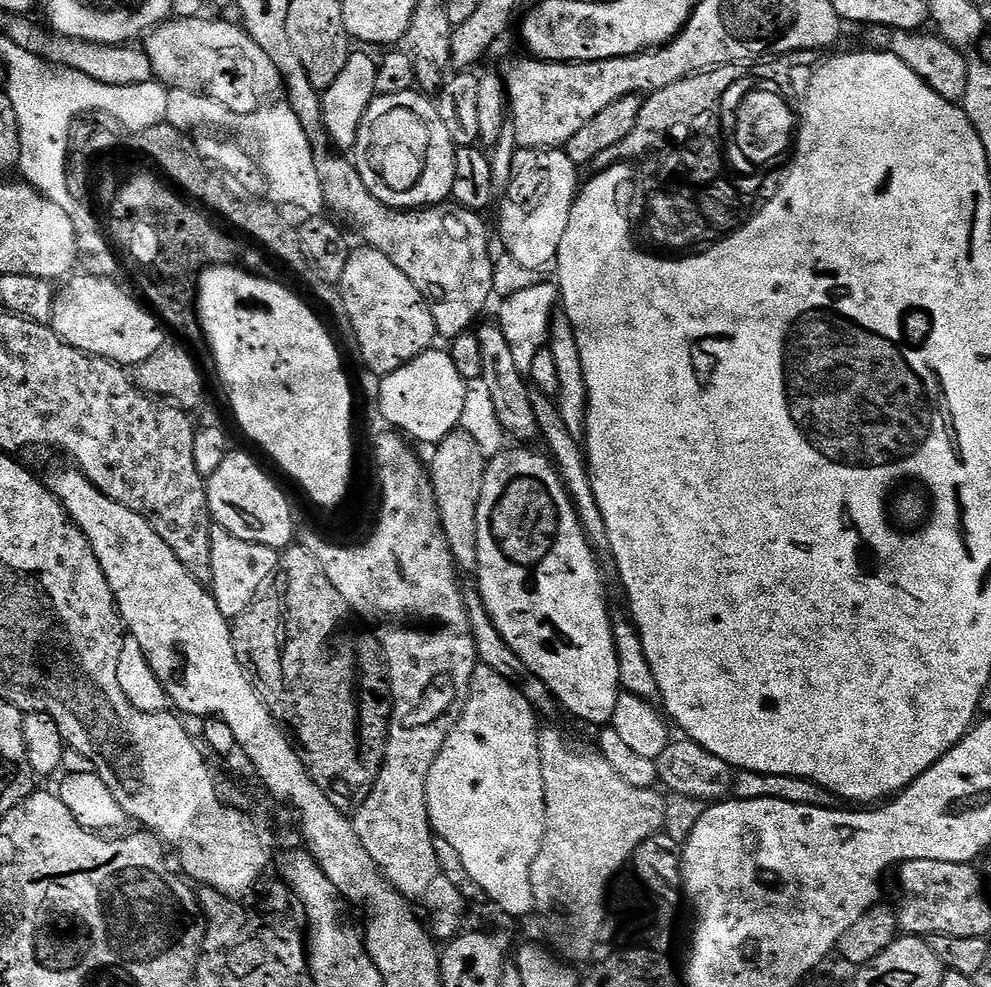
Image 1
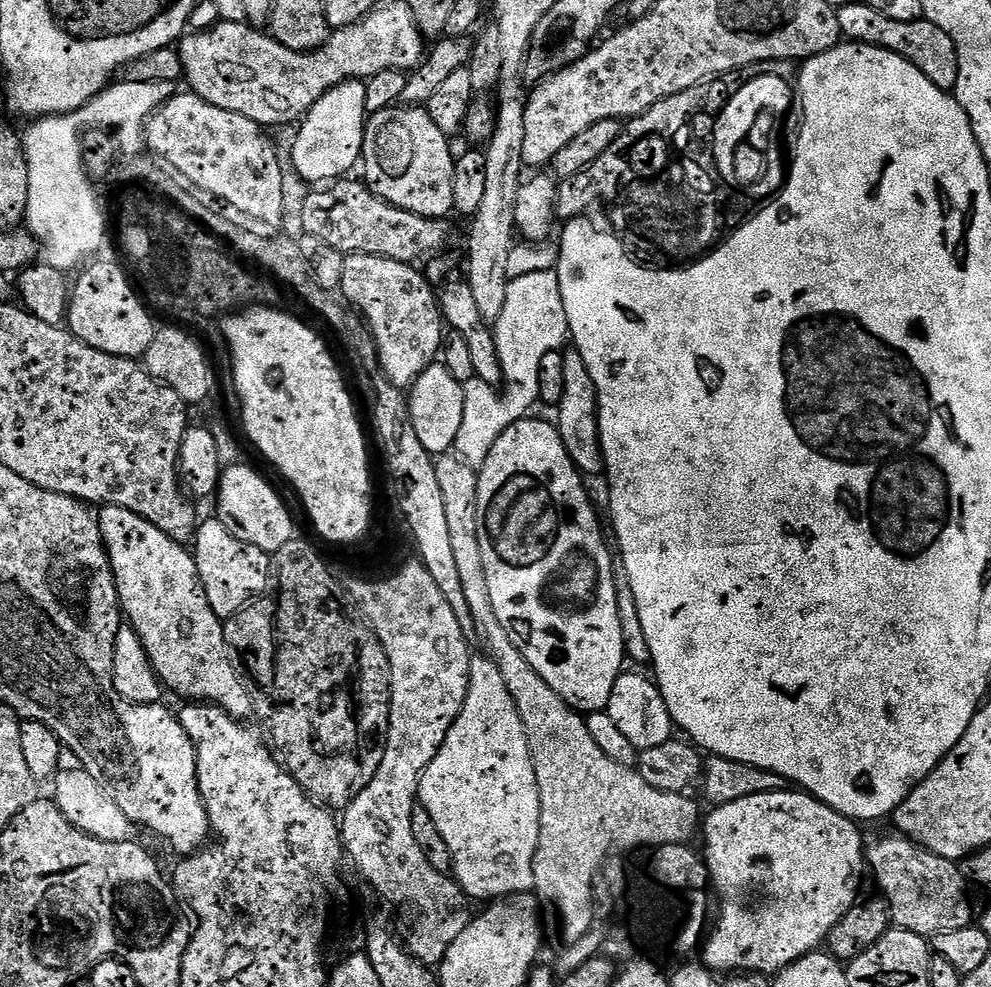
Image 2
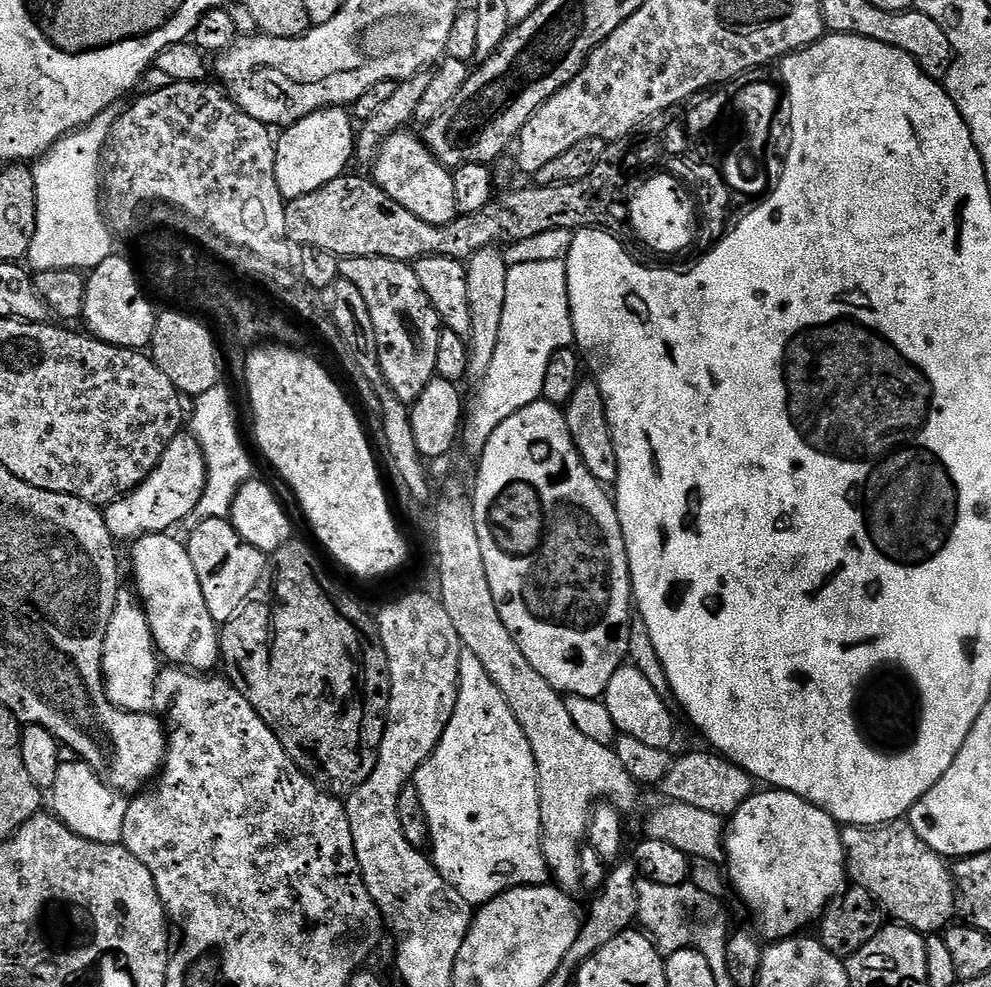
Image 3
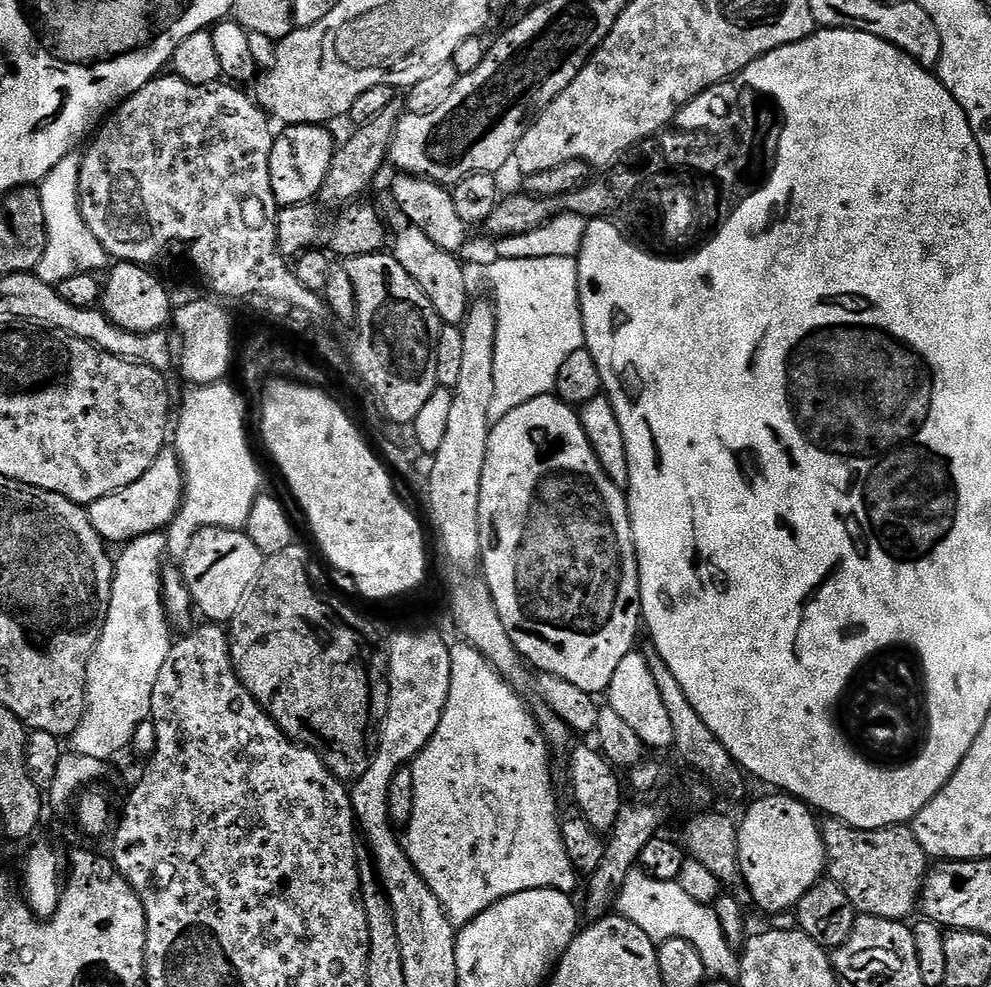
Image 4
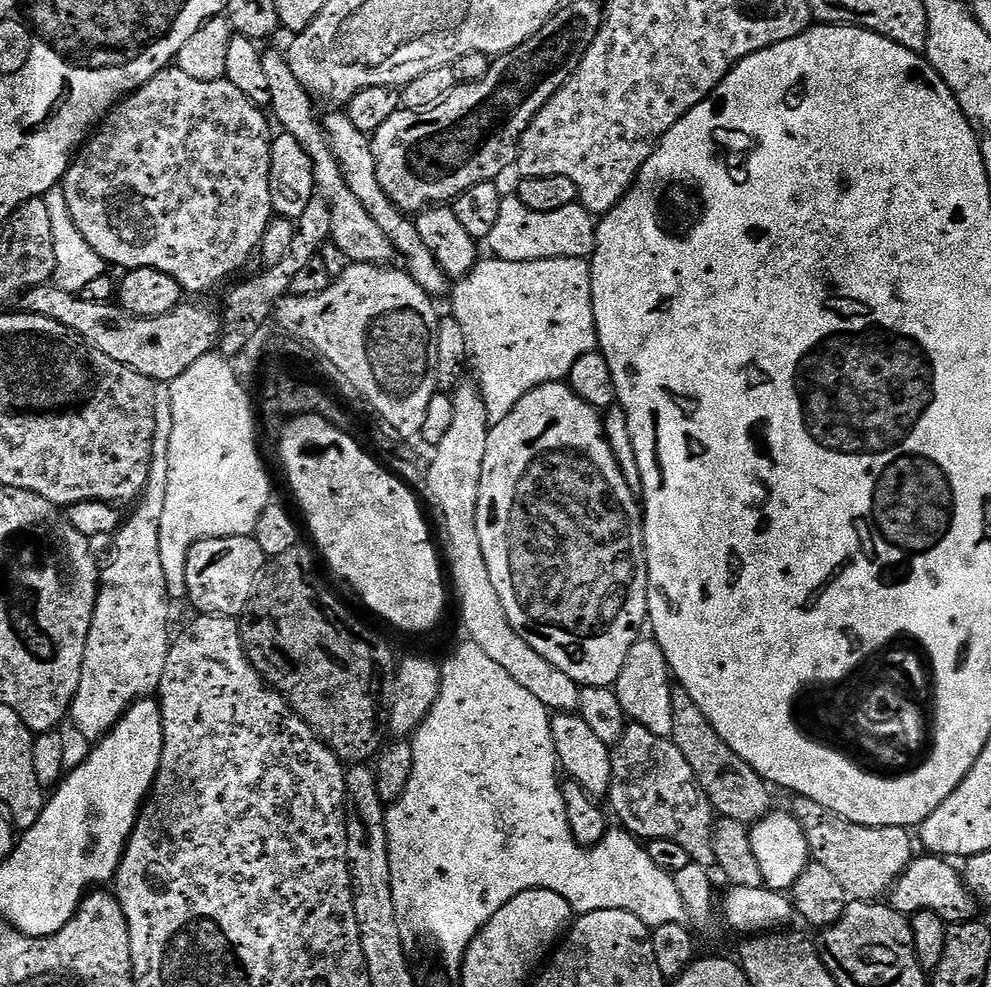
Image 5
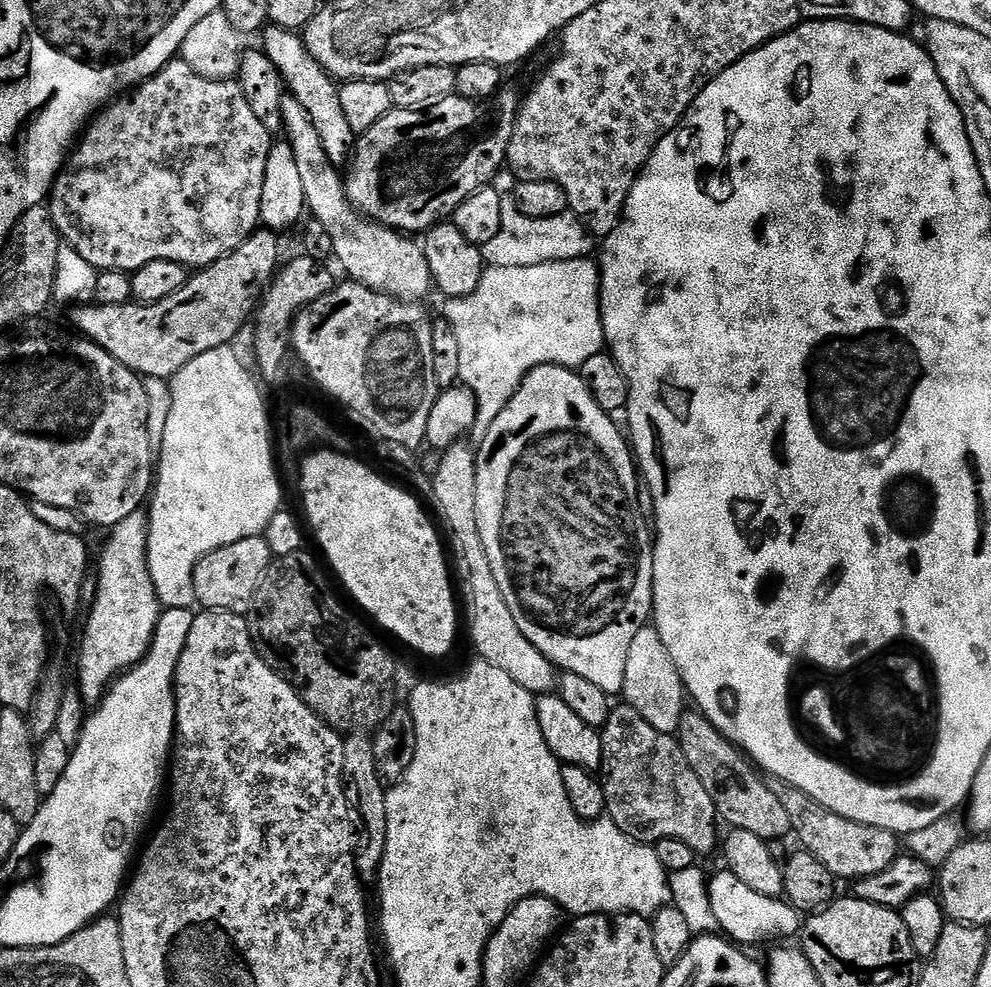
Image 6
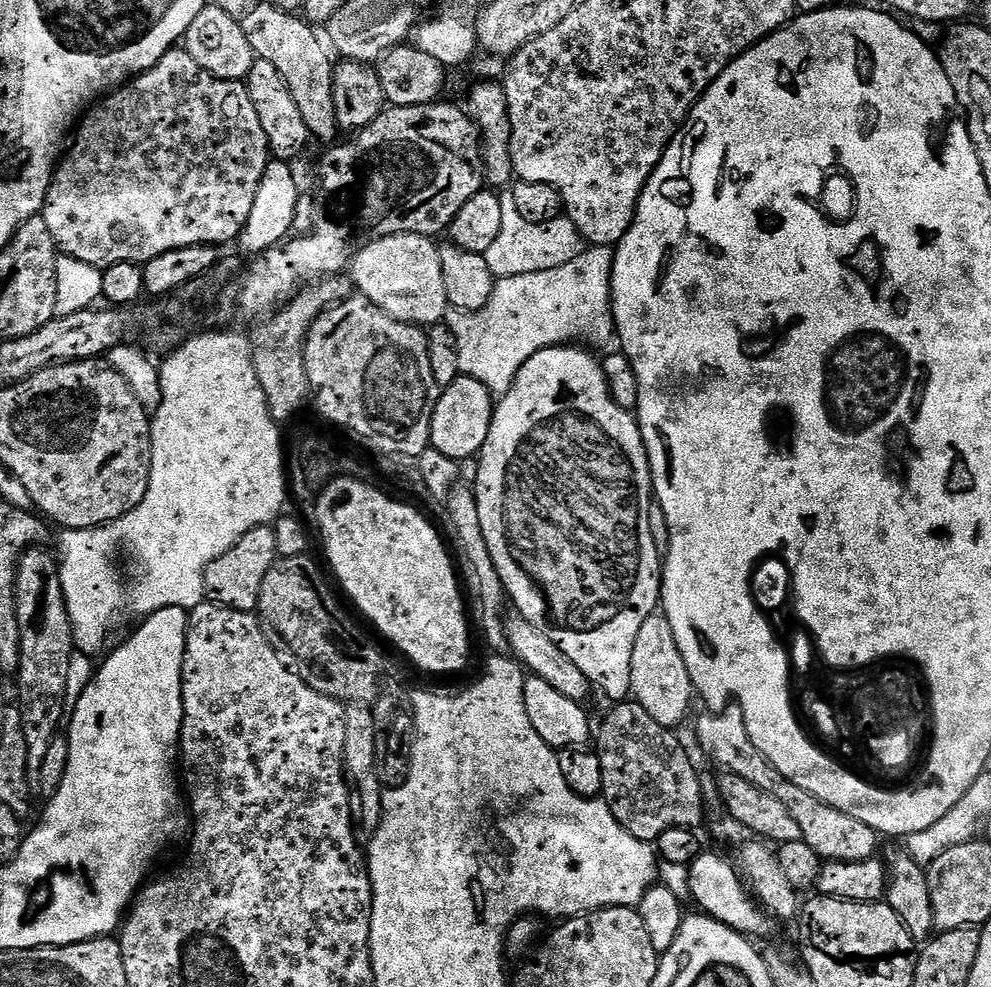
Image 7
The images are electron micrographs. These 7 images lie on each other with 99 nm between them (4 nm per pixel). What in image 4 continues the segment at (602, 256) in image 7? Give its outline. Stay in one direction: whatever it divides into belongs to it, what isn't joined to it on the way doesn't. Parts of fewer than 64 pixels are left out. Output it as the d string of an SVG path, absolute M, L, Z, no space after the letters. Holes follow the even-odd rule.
M510 258L509 260L493 259L493 264L488 264L481 270L480 276L488 283L490 299L496 305L496 345L494 346L494 402L490 402L490 418L495 422L501 420L506 414L510 414L510 410L518 410L518 406L522 406L526 402L530 402L539 396L549 395L556 387L556 379L558 378L558 370L562 370L562 362L566 362L566 358L570 358L570 354L574 354L574 350L585 347L584 342L584 323L582 322L582 310L580 309L580 287L578 286L578 266L573 258Z

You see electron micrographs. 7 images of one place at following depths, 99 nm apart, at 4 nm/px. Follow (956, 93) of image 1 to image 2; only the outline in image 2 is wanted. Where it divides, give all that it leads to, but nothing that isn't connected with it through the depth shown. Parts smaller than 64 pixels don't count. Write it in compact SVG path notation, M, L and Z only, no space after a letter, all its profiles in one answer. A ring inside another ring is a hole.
M854 2L850 6L842 6L836 9L840 35L845 41L854 44L869 44L875 48L885 48L896 52L899 56L905 56L911 64L918 66L934 86L938 86L943 92L952 92L958 82L960 59L956 44L950 42L950 34L946 30L938 30L934 22L929 20L915 20L914 22L894 22L894 18L886 18L878 10L870 6L862 6Z

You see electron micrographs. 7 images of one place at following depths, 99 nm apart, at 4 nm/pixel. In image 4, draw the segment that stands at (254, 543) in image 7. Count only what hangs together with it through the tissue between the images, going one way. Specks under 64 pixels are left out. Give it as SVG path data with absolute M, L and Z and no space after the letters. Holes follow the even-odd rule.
M203 528L190 538L190 546L182 557L182 571L184 581L192 595L195 611L204 615L208 622L231 622L238 614L238 610L246 602L246 598L254 590L258 578L264 569L266 557L254 542L250 542L247 531L238 528Z

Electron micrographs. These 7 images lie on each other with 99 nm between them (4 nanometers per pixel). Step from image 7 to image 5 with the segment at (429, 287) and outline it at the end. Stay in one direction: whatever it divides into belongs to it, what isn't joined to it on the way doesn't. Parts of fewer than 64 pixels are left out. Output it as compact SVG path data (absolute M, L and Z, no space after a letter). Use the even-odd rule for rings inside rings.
M283 51L267 52L262 55L262 71L266 74L266 86L270 90L270 116L273 121L276 120L281 124L283 131L290 138L294 138L298 142L298 146L302 146L302 150L306 150L306 154L310 158L310 162L314 166L314 182L316 183L317 193L330 206L330 222L332 223L332 239L336 243L339 250L348 262L353 264L379 264L381 266L389 263L388 259L393 259L392 243L390 238L386 238L386 234L382 234L382 229L376 225L374 218L370 218L370 214L366 214L366 210L362 206L362 202L358 202L358 198L354 198L354 190L350 190L350 186L346 186L346 178L342 174L340 164L334 158L334 154L328 145L328 135L324 133L324 126L321 117L316 117L317 105L314 103L313 97L305 91L298 78L294 78L294 74L288 65L287 55Z

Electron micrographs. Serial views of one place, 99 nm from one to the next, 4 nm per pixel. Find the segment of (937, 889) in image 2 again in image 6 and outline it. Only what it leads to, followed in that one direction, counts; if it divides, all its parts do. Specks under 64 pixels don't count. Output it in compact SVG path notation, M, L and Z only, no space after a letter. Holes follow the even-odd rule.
M773 779L770 787L778 797L778 802L786 806L786 814L790 814L791 835L800 839L799 847L818 858L837 881L855 882L870 874L878 874L901 855L902 844L897 833L842 818L826 806L814 802L810 794L781 780Z

